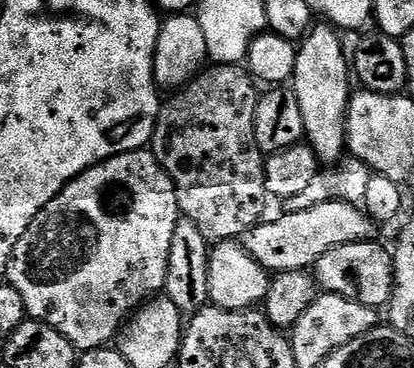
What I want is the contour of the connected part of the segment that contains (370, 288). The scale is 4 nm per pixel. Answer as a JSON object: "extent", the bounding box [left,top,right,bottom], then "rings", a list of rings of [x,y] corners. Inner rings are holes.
{"extent":[314,240,392,310],"rings":[[[379,240],[346,243],[331,249],[318,258],[314,266],[317,286],[323,292],[337,293],[346,299],[354,299],[368,309],[383,310],[392,297],[392,255],[379,245]]]}

